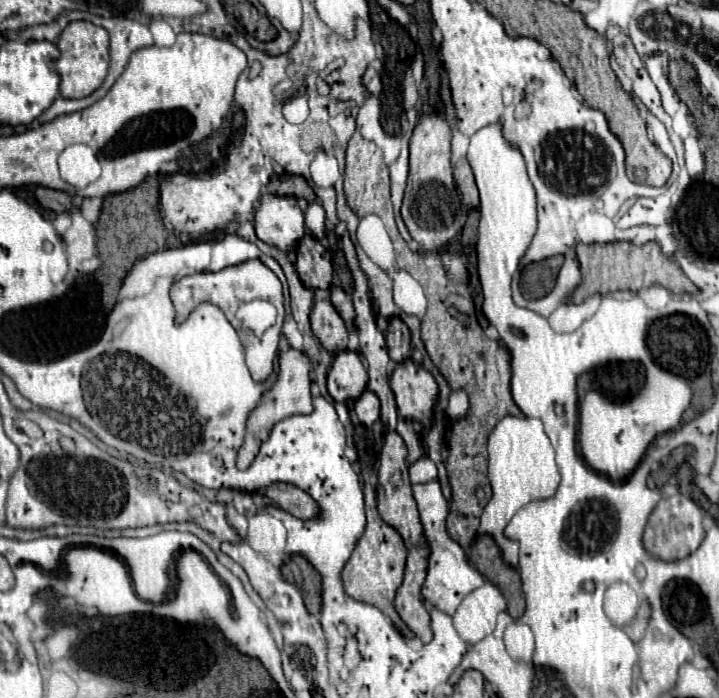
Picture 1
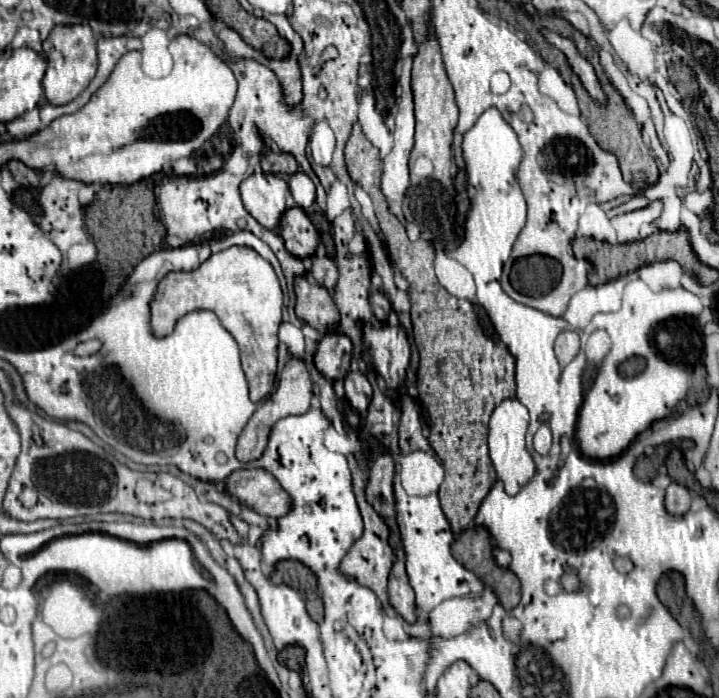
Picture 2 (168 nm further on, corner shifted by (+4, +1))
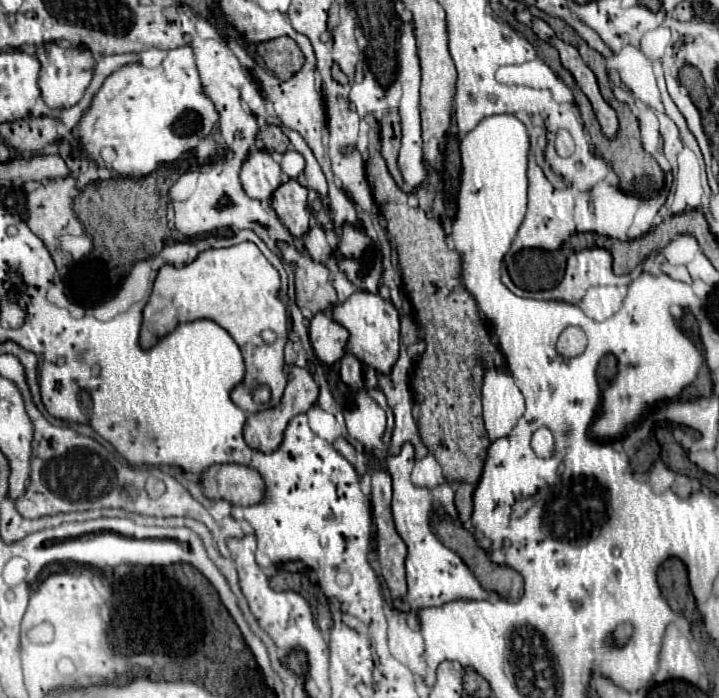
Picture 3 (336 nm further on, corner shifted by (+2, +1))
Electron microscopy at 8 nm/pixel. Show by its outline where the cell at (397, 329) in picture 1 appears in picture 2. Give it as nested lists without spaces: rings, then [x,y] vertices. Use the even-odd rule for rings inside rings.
[[[374,292],[374,294],[370,294],[370,304],[372,304],[376,320],[382,322],[382,324],[386,324],[388,322],[388,314],[392,312],[390,300],[382,292]]]

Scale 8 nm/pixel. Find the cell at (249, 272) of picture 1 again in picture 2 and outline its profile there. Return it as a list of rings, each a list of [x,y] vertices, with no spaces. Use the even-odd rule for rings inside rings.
[[[232,246],[218,254],[212,254],[200,268],[192,272],[168,272],[162,282],[158,284],[158,290],[154,294],[154,300],[150,304],[152,312],[152,332],[156,336],[168,336],[172,334],[176,322],[192,312],[192,310],[212,310],[216,312],[222,326],[234,336],[234,340],[240,346],[242,352],[242,368],[248,378],[250,386],[250,400],[258,402],[260,398],[268,396],[274,386],[276,376],[276,348],[278,348],[278,326],[282,322],[282,290],[278,284],[278,278],[274,274],[274,268],[268,260],[264,260],[260,254],[256,254],[252,248],[244,246]]]

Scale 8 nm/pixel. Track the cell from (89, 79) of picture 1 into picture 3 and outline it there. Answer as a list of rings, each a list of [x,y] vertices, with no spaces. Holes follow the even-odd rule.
[[[50,42],[50,44],[42,44],[36,50],[36,58],[42,64],[38,86],[42,92],[42,100],[48,104],[48,108],[64,110],[64,108],[78,104],[94,74],[94,60],[92,60],[90,50],[88,48],[64,48],[60,44]]]

